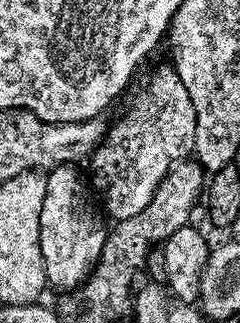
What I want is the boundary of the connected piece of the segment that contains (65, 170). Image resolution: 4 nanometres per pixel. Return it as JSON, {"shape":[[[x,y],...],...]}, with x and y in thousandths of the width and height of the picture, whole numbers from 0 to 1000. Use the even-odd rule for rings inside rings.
{"shape":[[[308,508],[233,511],[188,548],[188,604],[171,628],[163,681],[163,762],[196,879],[217,898],[225,892],[263,895],[246,901],[325,895],[363,867],[363,854],[396,830],[396,814],[438,765],[454,718],[450,700],[429,700],[433,675],[400,625],[392,619],[379,625],[363,613],[367,563],[313,523],[325,520]]]}

